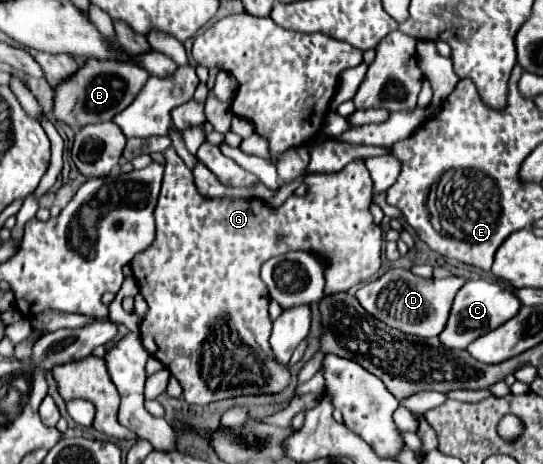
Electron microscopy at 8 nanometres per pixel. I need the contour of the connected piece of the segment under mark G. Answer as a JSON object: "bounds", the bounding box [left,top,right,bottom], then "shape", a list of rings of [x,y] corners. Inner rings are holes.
{"bounds":[131,147,383,405],"shape":[[[169,147],[165,151],[165,161],[167,161],[167,167],[165,167],[165,177],[163,177],[163,187],[161,187],[161,197],[159,197],[159,203],[157,203],[157,209],[155,209],[155,225],[157,225],[157,233],[155,233],[155,239],[153,243],[143,249],[141,253],[137,253],[131,261],[131,271],[133,271],[133,277],[139,285],[139,293],[145,297],[149,309],[147,309],[147,315],[143,317],[141,321],[141,341],[143,341],[143,347],[149,351],[151,357],[159,359],[181,383],[183,387],[183,397],[187,403],[195,403],[195,405],[207,405],[207,403],[213,403],[213,401],[219,401],[219,399],[227,399],[227,397],[235,397],[235,395],[247,395],[247,393],[279,393],[287,387],[289,383],[289,371],[285,365],[279,365],[271,353],[271,347],[269,347],[269,335],[271,335],[271,319],[269,319],[269,313],[267,313],[267,307],[269,307],[269,291],[267,291],[267,285],[261,281],[259,277],[259,269],[261,265],[275,257],[275,255],[281,255],[281,253],[287,253],[287,251],[309,251],[309,253],[315,253],[323,259],[325,263],[325,288],[324,294],[331,295],[331,293],[337,293],[337,291],[349,291],[351,287],[367,281],[373,273],[379,271],[381,267],[381,247],[383,247],[383,239],[381,239],[381,227],[373,223],[373,217],[369,215],[369,203],[371,203],[371,195],[373,195],[373,181],[369,177],[369,171],[365,167],[363,161],[351,161],[341,173],[327,173],[327,175],[309,175],[305,179],[305,183],[309,185],[309,191],[305,197],[297,197],[297,195],[289,195],[287,201],[279,207],[271,207],[267,201],[259,199],[259,197],[201,197],[201,193],[197,191],[195,183],[193,183],[193,175],[191,175],[191,169],[185,165],[185,161],[177,155],[177,151],[173,147]]]}

